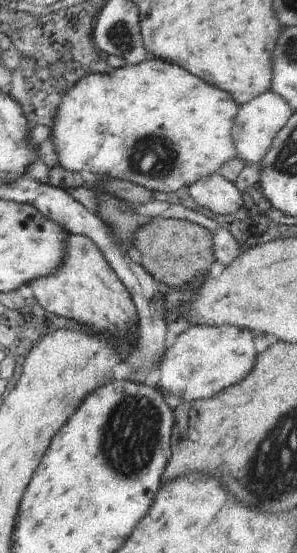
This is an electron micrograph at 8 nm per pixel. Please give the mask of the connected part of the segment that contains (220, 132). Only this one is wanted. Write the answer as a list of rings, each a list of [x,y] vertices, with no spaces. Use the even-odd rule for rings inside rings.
[[[148,59],[140,64],[128,64],[125,68],[111,69],[110,73],[89,74],[81,82],[77,82],[65,94],[65,100],[59,104],[59,108],[57,108],[55,116],[53,116],[53,132],[50,133],[50,137],[55,146],[55,152],[57,152],[59,164],[67,171],[80,172],[86,176],[93,174],[121,179],[143,186],[143,188],[147,188],[151,192],[160,191],[169,194],[180,190],[187,190],[199,178],[211,176],[213,172],[219,173],[219,168],[225,162],[238,158],[235,140],[233,140],[233,134],[231,134],[238,106],[239,104],[233,102],[233,98],[227,92],[207,84],[201,78],[197,78],[197,76],[187,72],[187,70],[175,64],[170,64],[168,61]]]

